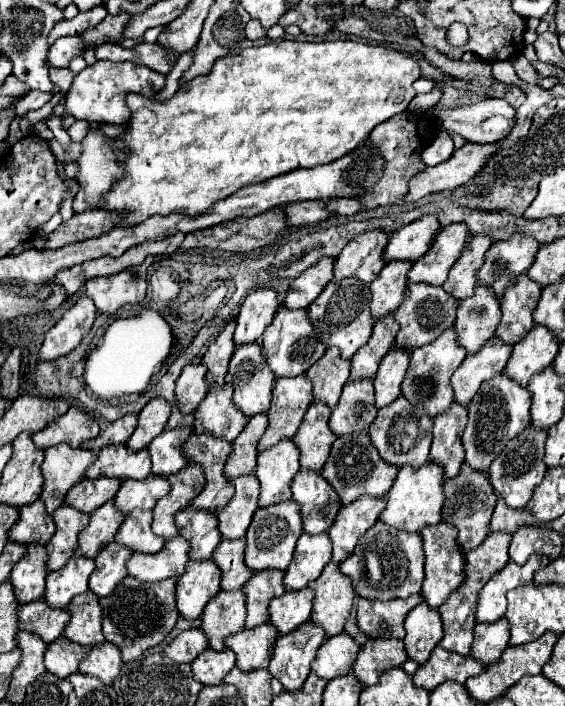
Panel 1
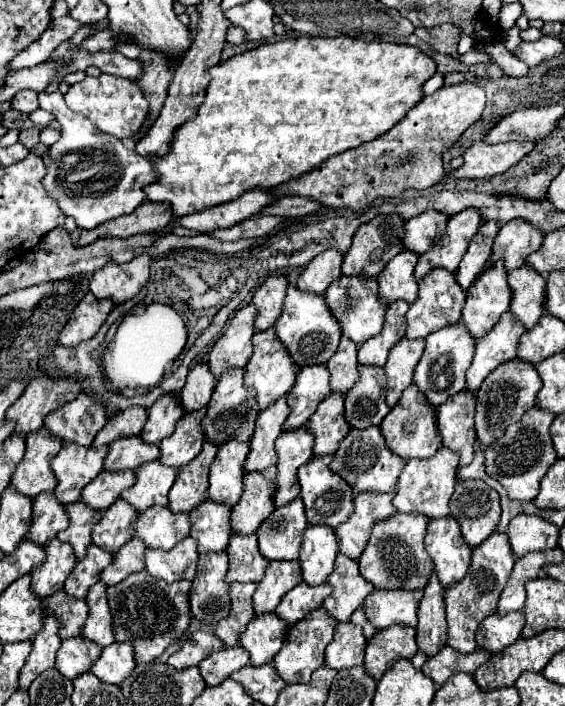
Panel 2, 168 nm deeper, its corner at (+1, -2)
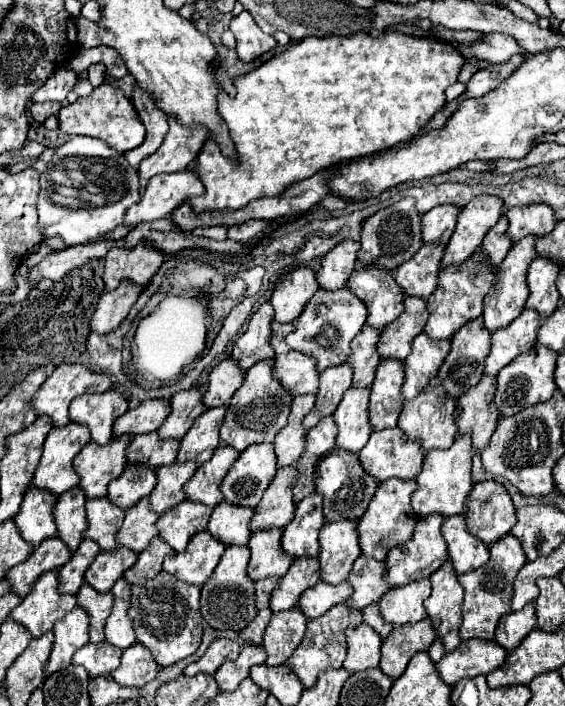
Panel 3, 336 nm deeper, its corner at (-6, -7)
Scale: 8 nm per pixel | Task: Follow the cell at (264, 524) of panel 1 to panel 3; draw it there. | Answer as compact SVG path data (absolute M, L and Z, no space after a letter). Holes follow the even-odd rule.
M311 493L307 499L295 505L293 521L283 529L281 551L289 557L317 557L319 553L319 531L325 525L321 511L323 497Z

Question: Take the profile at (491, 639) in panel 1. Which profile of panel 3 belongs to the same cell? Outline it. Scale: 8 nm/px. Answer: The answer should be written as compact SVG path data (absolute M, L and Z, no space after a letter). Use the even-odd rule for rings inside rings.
M527 605L521 611L503 615L503 619L499 619L495 629L495 643L499 643L507 651L513 651L519 647L519 643L533 627L535 627L535 607Z

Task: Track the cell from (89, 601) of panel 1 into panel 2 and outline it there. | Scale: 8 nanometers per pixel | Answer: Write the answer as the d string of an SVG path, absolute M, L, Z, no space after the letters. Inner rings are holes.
M96 582L90 588L86 602L90 606L90 614L82 628L82 636L106 648L114 642L114 630L112 630L112 614L108 608L108 596L102 582Z

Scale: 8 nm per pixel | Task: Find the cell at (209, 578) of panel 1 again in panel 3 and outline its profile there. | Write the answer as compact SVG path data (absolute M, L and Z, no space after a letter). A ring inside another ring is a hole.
M227 547L219 565L201 589L201 615L213 629L241 631L255 617L253 581L247 577L247 547Z

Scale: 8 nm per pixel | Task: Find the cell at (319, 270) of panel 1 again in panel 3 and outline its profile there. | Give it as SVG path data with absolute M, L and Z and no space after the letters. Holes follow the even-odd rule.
M343 241L339 247L333 247L321 259L321 267L317 271L317 283L319 283L319 287L325 289L325 291L339 291L339 289L343 289L347 279L349 279L349 275L351 275L351 271L353 271L353 267L355 267L355 259L357 259L357 251L359 249L361 249L361 245L355 243L355 241Z

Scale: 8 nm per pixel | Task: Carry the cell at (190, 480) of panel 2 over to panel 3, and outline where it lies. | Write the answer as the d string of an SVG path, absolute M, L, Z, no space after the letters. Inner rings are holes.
M219 445L215 449L213 457L207 463L199 465L193 479L187 481L187 485L183 487L187 501L197 501L207 507L219 505L223 501L223 495L219 491L219 483L237 457L239 457L239 453L233 447Z

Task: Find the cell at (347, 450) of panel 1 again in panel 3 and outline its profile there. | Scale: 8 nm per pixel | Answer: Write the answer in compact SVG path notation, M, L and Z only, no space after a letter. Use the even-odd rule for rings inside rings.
M397 427L395 429L383 429L383 431L373 431L371 439L367 441L367 445L359 451L359 461L361 467L375 477L379 483L387 481L387 479L415 479L415 475L419 473L419 467L423 463L423 451L419 447L419 443L409 441Z

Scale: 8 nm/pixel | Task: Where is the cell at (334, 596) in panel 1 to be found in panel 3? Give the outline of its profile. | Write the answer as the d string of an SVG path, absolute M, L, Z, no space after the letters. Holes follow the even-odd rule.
M365 555L357 557L347 581L353 585L353 595L345 605L359 611L377 603L383 593L389 591L387 583L383 583L383 561L375 561Z

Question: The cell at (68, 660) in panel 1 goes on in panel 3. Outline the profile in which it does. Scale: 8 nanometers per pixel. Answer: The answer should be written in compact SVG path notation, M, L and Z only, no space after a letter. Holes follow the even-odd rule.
M101 641L97 645L87 643L81 649L77 649L71 663L85 667L89 677L99 677L115 671L119 667L119 659L121 659L121 649L109 645L107 641Z

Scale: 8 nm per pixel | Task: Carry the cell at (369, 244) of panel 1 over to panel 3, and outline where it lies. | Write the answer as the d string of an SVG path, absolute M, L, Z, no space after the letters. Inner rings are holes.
M405 197L403 201L377 211L363 223L361 231L361 249L357 253L357 259L363 265L375 265L383 269L395 269L407 259L411 259L419 247L423 245L421 241L421 217L415 211L415 201L411 197Z

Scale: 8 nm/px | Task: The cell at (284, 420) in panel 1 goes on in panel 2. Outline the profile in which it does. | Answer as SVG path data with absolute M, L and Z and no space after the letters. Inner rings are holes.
M326 364L304 366L296 378L294 388L288 392L288 406L290 416L284 424L284 430L296 430L308 420L318 404L332 392L330 388L330 374Z

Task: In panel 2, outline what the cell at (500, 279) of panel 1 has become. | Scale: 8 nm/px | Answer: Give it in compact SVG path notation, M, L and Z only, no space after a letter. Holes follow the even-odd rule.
M524 220L506 222L496 240L492 250L492 260L504 260L506 270L514 270L526 264L526 258L542 246L544 232L536 230L536 226L528 226Z

